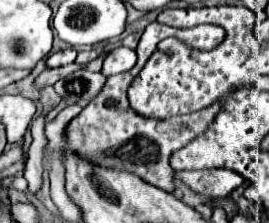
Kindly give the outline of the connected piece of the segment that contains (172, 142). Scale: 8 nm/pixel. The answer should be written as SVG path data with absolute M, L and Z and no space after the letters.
M163 23L147 25L147 29L145 29L145 33L141 36L136 48L137 65L129 73L109 77L103 91L93 99L93 103L89 103L69 123L69 127L67 127L69 143L65 147L65 151L77 151L81 157L89 159L91 163L103 165L103 167L133 171L135 175L139 175L147 183L151 183L151 185L155 185L155 187L159 187L167 193L175 191L175 185L173 185L175 171L169 165L169 155L173 151L181 149L183 145L187 145L201 131L205 131L207 125L217 115L219 105L207 107L207 109L191 113L191 115L171 117L171 119L145 119L145 117L137 115L129 107L129 101L127 101L129 83L145 67L145 63L149 61L149 57L153 55L155 47L157 47L157 43L163 41L165 37L173 37L173 35L177 35L181 41L185 41L187 45L191 45L195 49L213 49L225 39L225 31L217 25L197 25L197 27L191 27L191 29L175 29L175 31L173 31L173 27L163 25Z

